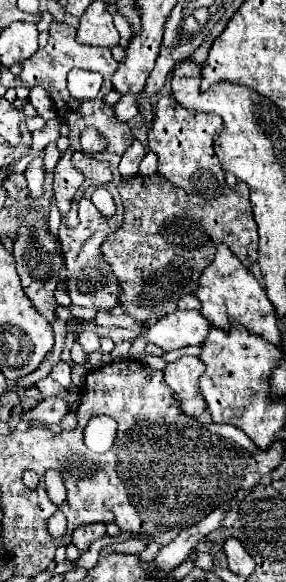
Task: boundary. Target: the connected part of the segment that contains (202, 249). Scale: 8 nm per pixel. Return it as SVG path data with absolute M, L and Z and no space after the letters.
M138 174L130 180L122 180L118 192L124 202L124 224L102 244L102 252L122 286L120 304L126 308L126 314L130 314L140 324L160 320L162 316L174 312L180 296L192 294L198 288L198 278L202 270L212 262L216 246L220 242L230 246L230 250L240 258L240 262L246 268L250 268L258 258L258 232L248 198L250 190L244 182L238 182L234 188L226 186L222 196L218 198L200 200L188 196L182 188L174 186L160 174L154 176Z

